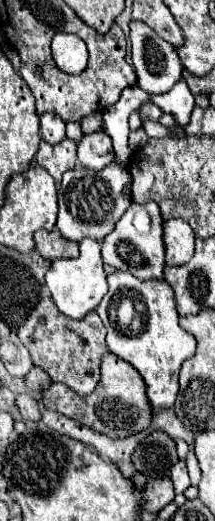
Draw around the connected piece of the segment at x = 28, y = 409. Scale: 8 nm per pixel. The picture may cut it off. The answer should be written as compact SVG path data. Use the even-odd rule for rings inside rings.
M28 393L16 395L16 407L20 409L24 421L40 421L40 405Z

